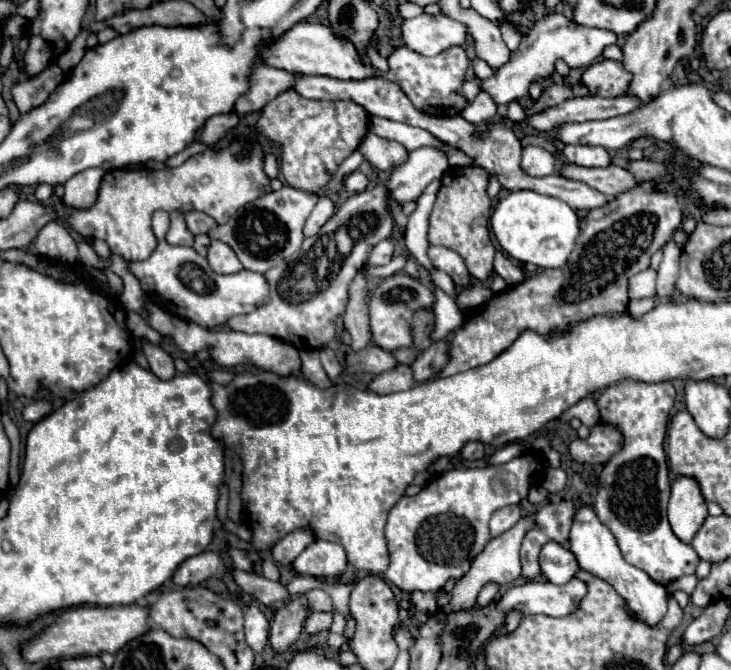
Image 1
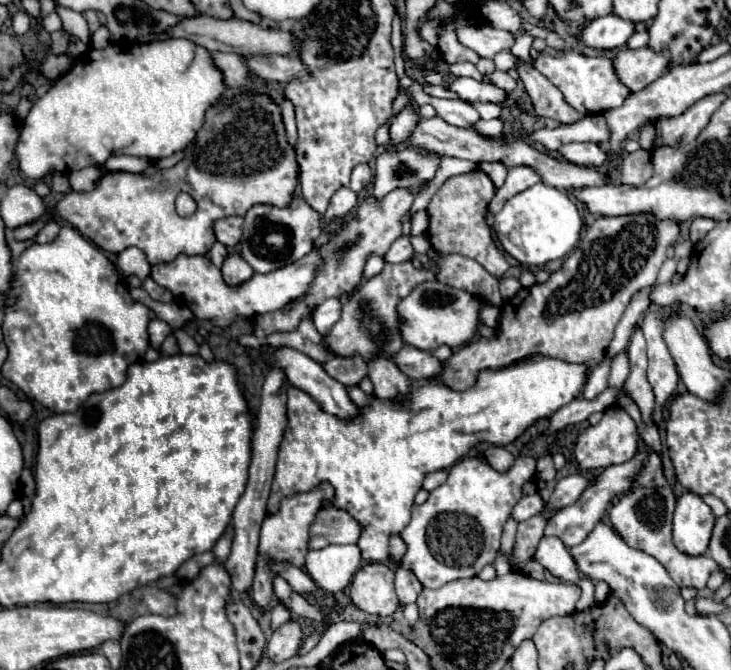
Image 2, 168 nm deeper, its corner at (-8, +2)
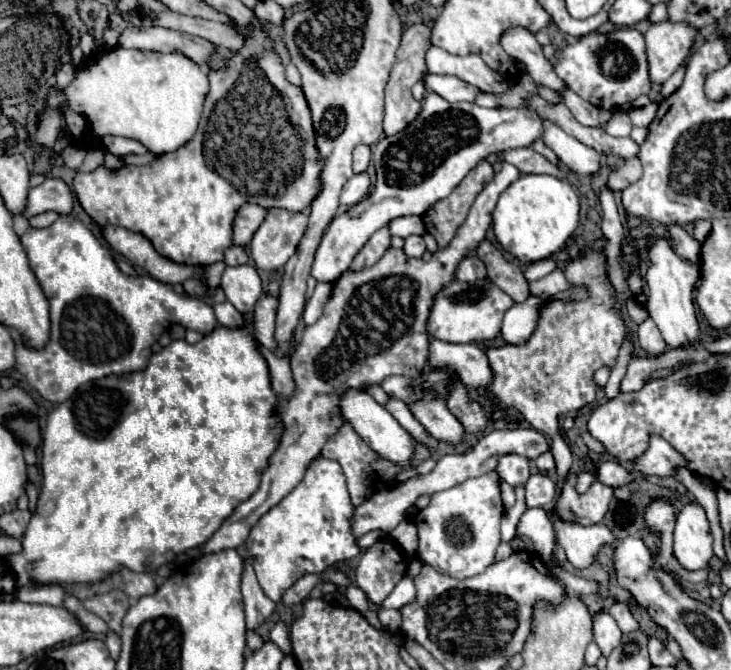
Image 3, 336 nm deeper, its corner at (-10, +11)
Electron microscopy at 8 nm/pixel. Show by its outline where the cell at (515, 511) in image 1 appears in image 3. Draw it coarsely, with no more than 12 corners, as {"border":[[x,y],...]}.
{"border":[[542,473],[526,483],[526,505],[552,509],[556,483]]}

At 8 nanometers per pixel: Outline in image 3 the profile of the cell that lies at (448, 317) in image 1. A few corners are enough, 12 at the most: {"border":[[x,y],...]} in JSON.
{"border":[[530,295],[504,315],[502,339],[524,345],[544,301]]}

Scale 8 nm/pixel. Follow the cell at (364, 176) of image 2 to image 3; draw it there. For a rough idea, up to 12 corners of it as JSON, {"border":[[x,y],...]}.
{"border":[[370,147],[354,149],[354,173],[366,171],[370,163]]}

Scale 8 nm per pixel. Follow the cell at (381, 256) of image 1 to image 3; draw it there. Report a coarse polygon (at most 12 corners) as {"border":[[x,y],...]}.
{"border":[[418,235],[406,237],[404,253],[422,257],[426,251],[424,239]]}

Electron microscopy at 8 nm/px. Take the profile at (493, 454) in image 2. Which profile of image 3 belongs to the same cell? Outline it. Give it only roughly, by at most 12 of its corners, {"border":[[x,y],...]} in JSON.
{"border":[[500,457],[496,473],[512,487],[526,485],[530,467],[526,457]]}

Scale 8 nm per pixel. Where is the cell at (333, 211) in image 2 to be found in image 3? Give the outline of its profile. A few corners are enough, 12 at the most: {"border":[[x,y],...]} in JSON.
{"border":[[368,173],[344,185],[340,203],[356,205],[370,191]]}

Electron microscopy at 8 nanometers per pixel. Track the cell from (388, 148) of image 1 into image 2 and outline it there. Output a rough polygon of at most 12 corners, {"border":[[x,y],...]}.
{"border":[[404,108],[390,124],[390,146],[408,140],[418,114]]}

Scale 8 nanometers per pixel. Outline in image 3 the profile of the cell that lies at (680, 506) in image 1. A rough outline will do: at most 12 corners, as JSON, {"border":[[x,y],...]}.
{"border":[[698,503],[676,519],[674,557],[688,571],[714,557],[708,519]]}

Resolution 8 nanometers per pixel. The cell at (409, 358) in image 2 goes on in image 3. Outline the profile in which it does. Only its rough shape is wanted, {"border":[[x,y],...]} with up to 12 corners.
{"border":[[430,343],[430,367],[454,369],[464,385],[494,381],[480,345]]}

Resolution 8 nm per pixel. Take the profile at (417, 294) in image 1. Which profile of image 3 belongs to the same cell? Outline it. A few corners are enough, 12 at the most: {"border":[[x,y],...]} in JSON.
{"border":[[490,279],[452,281],[434,297],[428,333],[490,343],[514,299]]}

